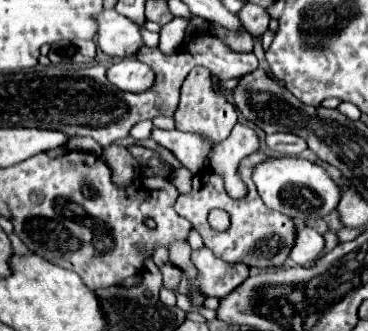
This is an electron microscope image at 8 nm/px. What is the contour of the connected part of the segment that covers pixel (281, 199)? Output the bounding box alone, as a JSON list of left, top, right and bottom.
[252,156,338,220]

